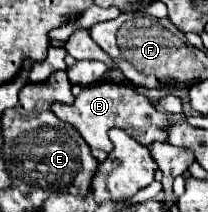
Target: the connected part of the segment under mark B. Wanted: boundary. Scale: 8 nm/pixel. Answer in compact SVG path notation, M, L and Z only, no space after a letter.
M102 82L96 86L82 88L82 92L76 96L76 100L72 104L54 102L52 112L60 120L72 124L80 132L80 136L88 142L90 148L98 148L104 152L112 150L112 142L108 138L108 130L112 126L126 130L128 136L132 136L134 140L138 140L144 146L156 142L156 140L160 140L160 142L166 140L164 134L160 134L160 126L164 126L164 122L168 122L166 114L158 112L146 96L136 94L132 88L122 86L122 84L114 84L114 82Z

